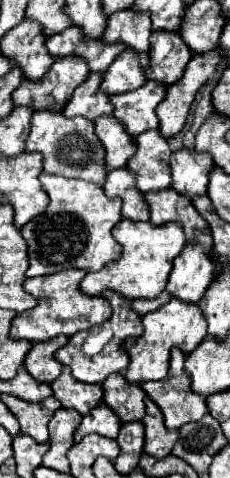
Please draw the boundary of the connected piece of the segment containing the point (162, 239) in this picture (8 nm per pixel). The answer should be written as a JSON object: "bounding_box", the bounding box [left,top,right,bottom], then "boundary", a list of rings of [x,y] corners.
{"bounding_box":[80,220,186,300],"boundary":[[[120,220],[114,230],[114,240],[122,246],[122,254],[116,262],[108,264],[106,270],[86,274],[84,280],[80,282],[80,290],[88,296],[102,296],[106,290],[118,292],[126,296],[126,300],[152,300],[156,298],[168,280],[168,274],[172,270],[172,260],[182,252],[186,238],[182,226],[176,222],[164,224],[164,226],[152,226],[150,222],[130,222],[130,220]]]}

